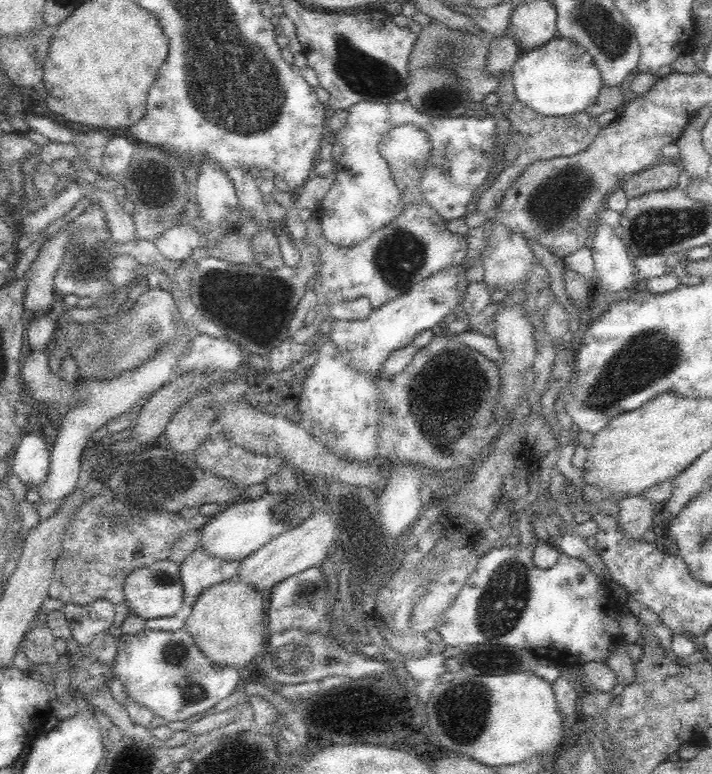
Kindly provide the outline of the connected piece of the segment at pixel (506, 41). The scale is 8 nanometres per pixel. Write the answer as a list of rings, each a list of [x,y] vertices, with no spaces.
[[[507,34],[491,37],[487,54],[486,69],[490,74],[502,75],[511,71],[523,51]]]

